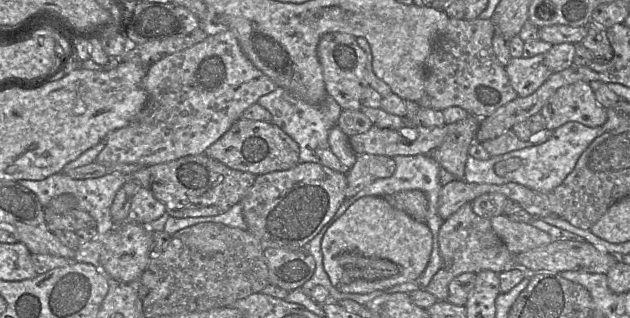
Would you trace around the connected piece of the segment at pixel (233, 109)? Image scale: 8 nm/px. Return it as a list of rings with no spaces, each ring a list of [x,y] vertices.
[[[219,27],[203,41],[151,64],[142,86],[148,95],[147,103],[127,126],[107,135],[105,147],[94,162],[146,167],[204,154],[249,106],[278,88],[251,63],[235,35]]]

